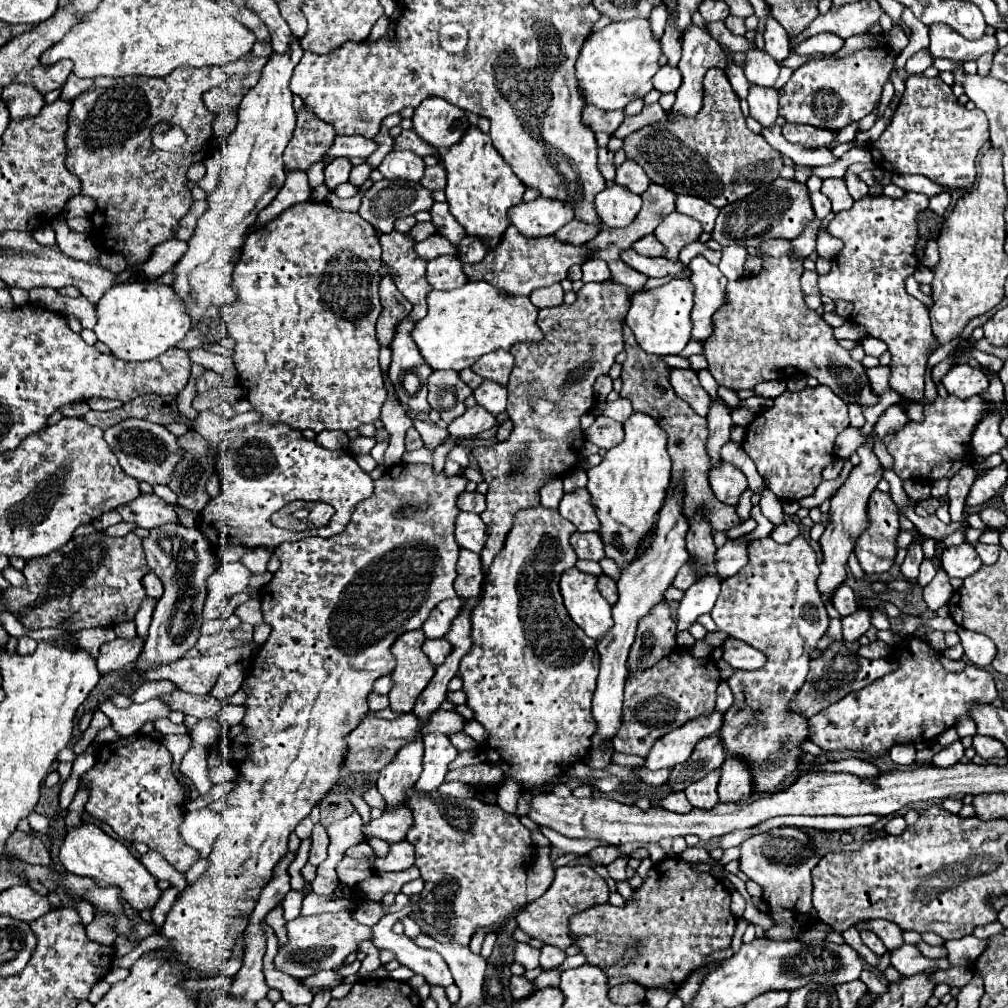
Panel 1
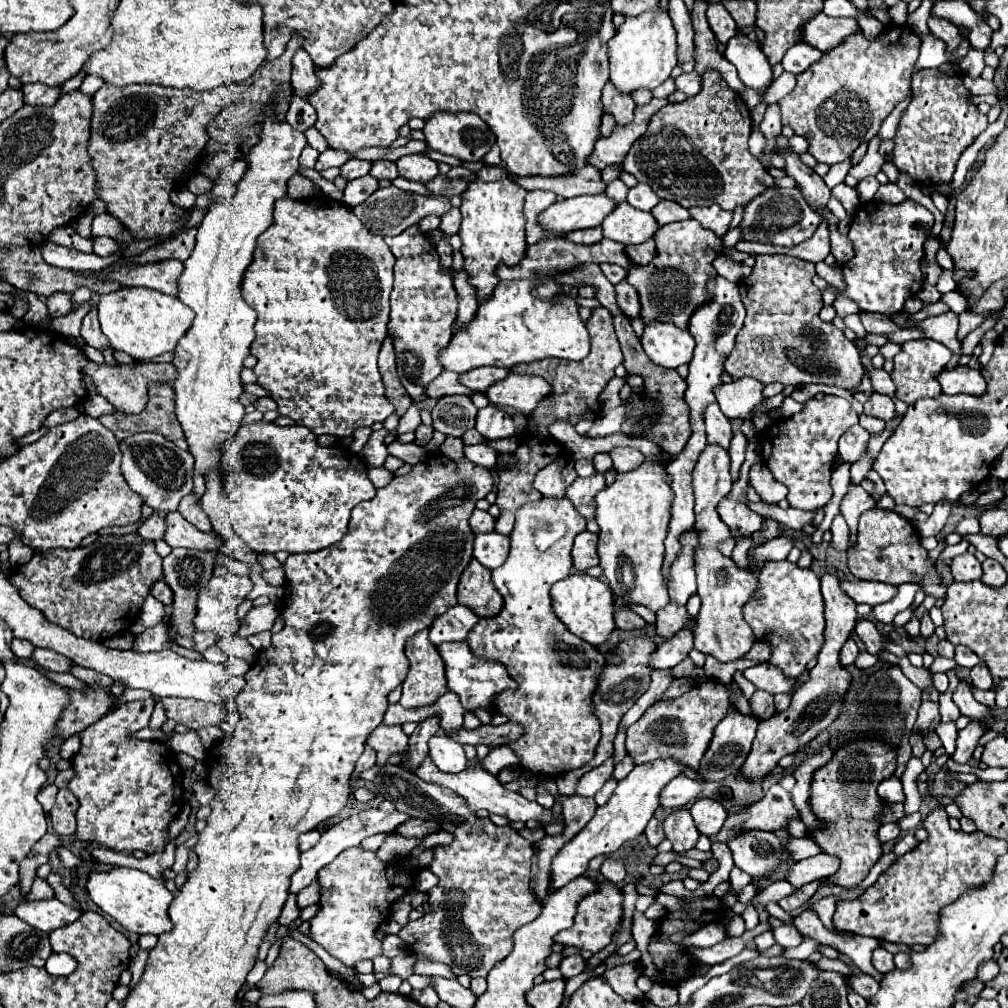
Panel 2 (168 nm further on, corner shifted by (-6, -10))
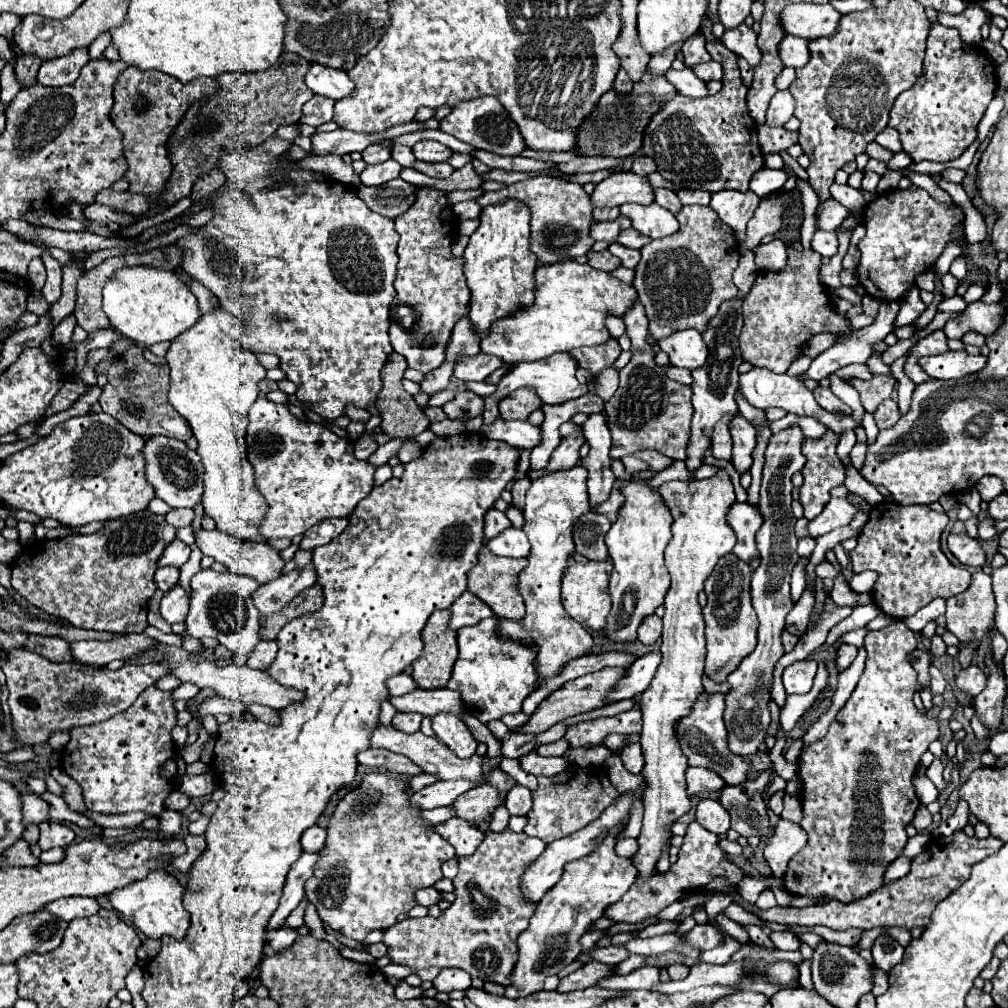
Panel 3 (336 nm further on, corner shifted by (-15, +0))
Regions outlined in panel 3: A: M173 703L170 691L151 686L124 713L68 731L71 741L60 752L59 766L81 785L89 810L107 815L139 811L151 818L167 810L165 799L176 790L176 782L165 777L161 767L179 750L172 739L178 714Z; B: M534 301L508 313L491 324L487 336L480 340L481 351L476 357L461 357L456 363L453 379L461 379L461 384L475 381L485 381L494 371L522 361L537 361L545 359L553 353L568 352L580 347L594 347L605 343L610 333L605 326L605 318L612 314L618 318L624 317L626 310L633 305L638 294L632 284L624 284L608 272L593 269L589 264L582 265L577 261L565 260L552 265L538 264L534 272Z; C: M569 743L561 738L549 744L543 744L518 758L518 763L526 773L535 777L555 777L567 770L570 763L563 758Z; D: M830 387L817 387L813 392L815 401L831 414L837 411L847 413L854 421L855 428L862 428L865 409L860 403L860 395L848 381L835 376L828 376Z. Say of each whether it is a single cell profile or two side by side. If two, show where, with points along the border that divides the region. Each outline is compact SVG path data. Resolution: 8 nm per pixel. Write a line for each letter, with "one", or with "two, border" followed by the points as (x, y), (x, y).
A: one
B: two, border (479, 352), (497, 356), (505, 366)
C: two, border (536, 749), (541, 756), (562, 757)
D: two, border (830, 387), (852, 410), (850, 415)

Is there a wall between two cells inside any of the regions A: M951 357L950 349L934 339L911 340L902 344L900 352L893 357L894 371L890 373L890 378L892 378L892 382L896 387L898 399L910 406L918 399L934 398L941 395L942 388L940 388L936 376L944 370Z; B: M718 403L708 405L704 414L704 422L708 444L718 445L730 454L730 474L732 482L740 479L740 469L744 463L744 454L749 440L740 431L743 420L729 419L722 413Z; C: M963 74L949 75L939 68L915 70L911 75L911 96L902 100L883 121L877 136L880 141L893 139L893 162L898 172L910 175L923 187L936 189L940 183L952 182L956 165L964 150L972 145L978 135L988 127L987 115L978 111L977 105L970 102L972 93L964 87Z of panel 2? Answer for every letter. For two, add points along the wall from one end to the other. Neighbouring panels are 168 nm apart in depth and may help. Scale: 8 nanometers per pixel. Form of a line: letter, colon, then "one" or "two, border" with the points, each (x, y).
A: one
B: two, border (731, 419), (730, 423), (734, 434), (730, 442), (729, 451)
C: two, border (911, 96), (909, 103), (899, 117), (893, 138)

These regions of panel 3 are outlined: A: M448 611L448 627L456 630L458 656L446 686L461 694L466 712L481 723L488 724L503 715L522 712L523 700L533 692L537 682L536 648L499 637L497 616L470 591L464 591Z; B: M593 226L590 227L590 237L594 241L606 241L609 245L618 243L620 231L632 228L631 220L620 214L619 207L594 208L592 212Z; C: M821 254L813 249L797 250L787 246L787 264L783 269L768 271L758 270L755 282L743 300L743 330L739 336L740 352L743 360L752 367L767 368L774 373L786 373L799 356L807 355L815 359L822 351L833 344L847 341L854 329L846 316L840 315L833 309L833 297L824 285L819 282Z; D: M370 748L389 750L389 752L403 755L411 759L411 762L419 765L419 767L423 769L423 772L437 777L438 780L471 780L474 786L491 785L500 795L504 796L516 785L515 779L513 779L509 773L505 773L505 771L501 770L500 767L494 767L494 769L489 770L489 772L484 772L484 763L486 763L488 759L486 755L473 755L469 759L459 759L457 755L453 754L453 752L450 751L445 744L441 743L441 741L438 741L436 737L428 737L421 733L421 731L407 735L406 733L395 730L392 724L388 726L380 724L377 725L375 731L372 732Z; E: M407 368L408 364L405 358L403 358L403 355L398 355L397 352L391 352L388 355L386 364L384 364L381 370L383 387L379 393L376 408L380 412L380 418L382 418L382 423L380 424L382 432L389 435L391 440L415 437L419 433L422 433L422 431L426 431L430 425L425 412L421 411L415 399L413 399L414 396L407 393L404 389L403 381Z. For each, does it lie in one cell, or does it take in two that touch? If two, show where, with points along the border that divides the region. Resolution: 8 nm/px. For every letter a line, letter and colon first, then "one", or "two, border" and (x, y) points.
A: two, border (493, 616), (489, 615), (473, 625), (463, 626), (456, 630)
B: two, border (619, 213), (613, 220), (594, 223)
C: two, border (836, 341), (829, 332), (818, 332), (803, 346), (802, 353)
D: one
E: one

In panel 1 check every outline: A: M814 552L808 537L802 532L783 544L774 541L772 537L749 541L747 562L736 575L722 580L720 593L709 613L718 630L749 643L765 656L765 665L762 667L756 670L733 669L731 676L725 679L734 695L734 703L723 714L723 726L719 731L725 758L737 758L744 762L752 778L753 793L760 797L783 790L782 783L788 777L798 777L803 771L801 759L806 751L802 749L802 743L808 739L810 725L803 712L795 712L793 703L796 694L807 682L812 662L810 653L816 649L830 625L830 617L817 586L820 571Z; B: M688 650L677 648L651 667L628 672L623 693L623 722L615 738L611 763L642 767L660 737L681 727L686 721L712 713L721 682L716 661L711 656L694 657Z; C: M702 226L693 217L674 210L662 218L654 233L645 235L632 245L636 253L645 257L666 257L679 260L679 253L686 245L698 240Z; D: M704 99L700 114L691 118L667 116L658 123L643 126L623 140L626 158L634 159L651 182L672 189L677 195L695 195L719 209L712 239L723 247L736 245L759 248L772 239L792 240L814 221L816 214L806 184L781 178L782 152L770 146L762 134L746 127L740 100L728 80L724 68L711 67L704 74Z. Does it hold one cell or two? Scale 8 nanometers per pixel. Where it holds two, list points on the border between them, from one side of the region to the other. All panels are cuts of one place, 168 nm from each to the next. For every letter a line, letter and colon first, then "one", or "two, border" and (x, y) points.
A: one
B: two, border (613, 750), (628, 754), (638, 754), (644, 758)
C: two, border (654, 233), (666, 249), (663, 253), (664, 255)
D: two, border (780, 178), (769, 185), (760, 186), (751, 193), (719, 209)

